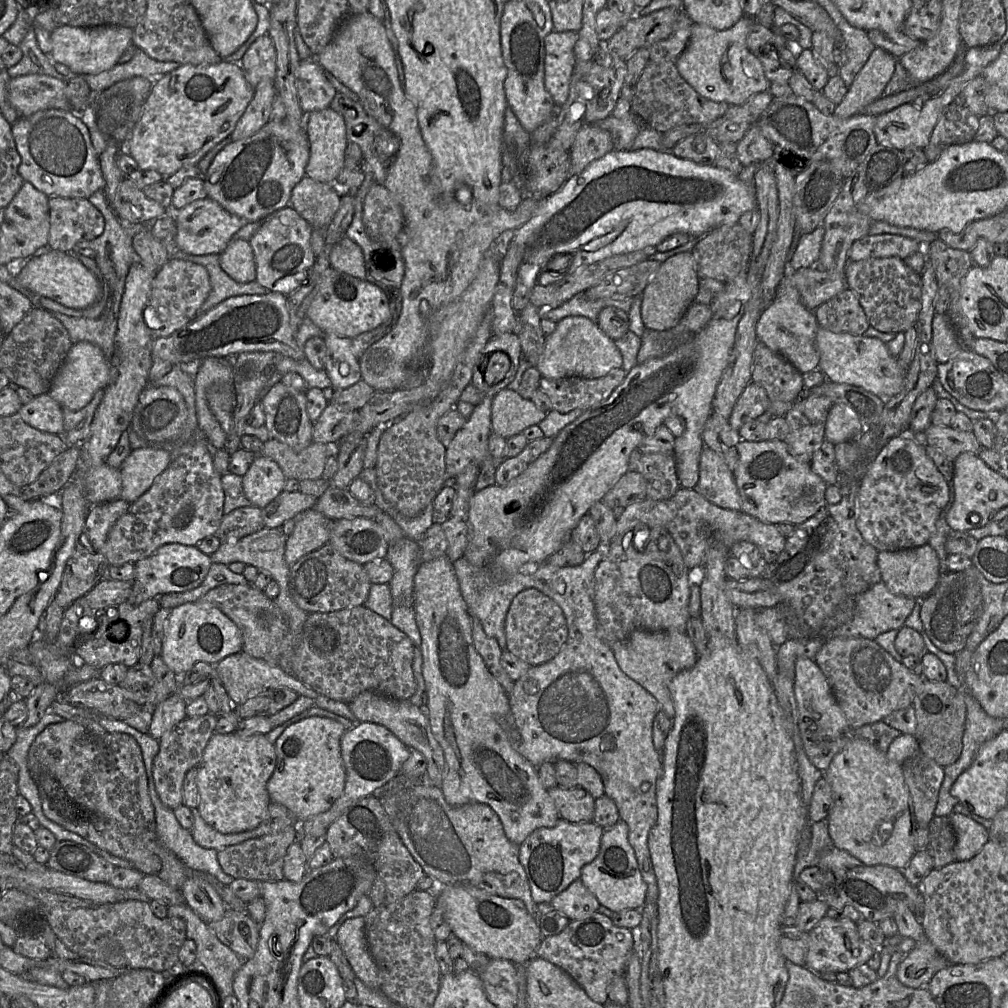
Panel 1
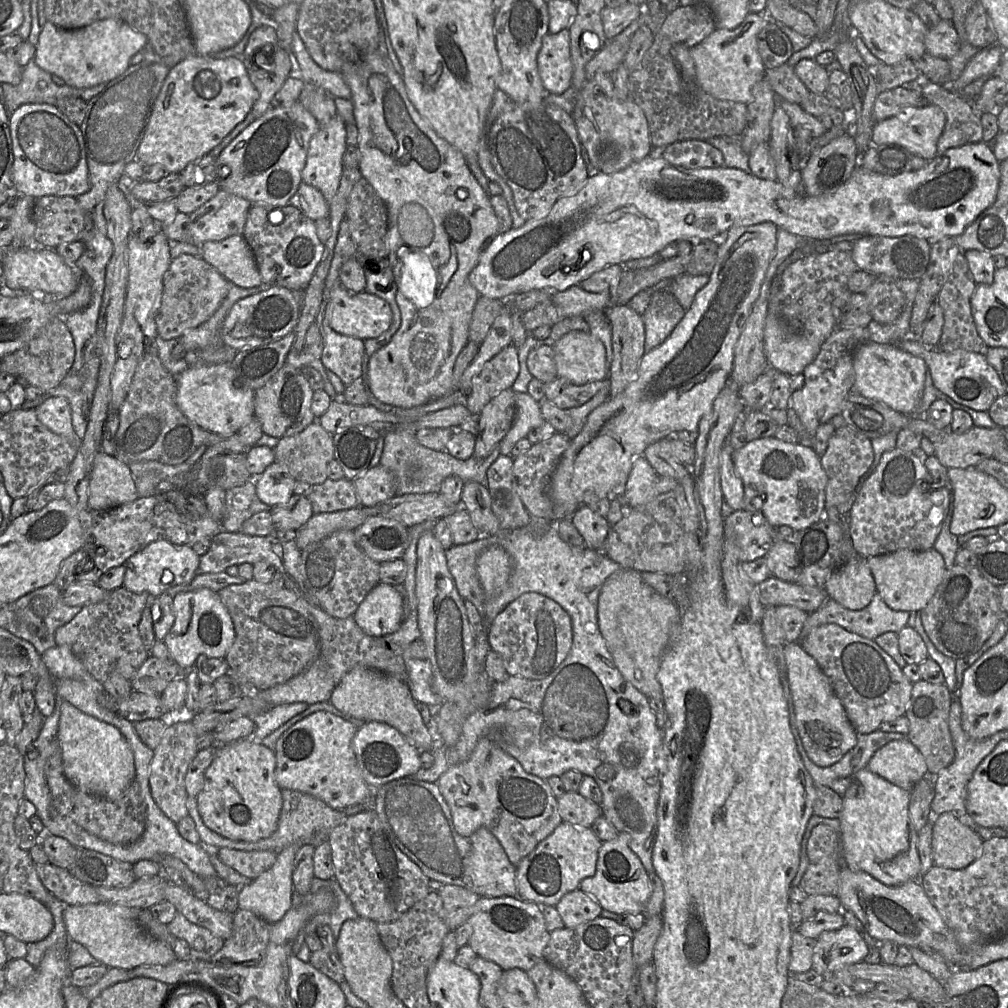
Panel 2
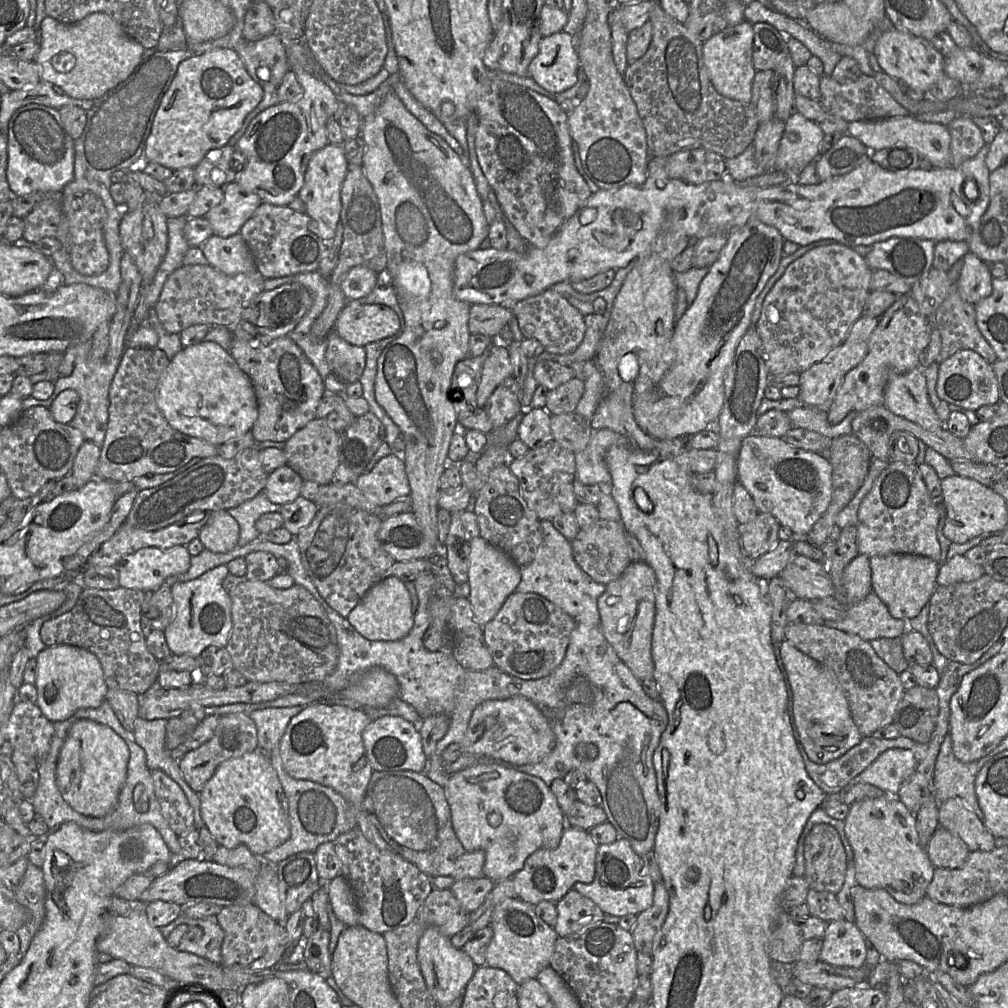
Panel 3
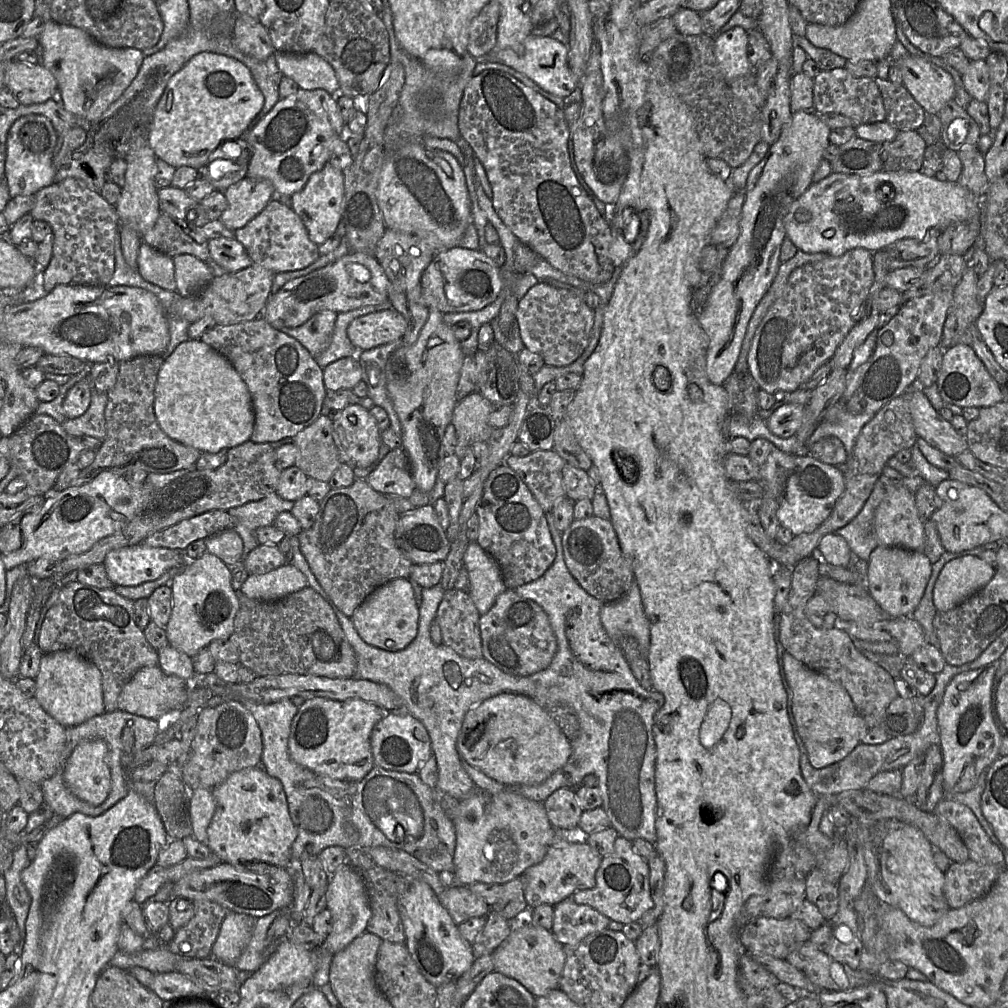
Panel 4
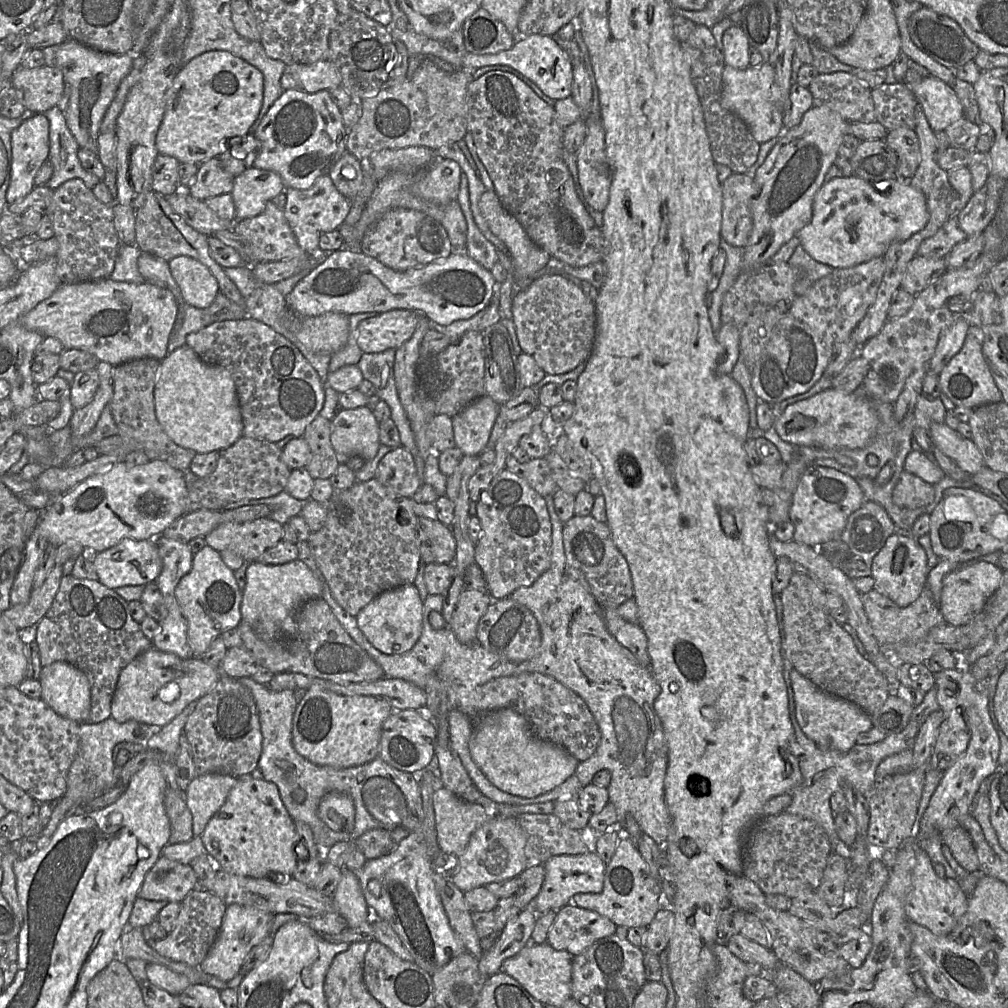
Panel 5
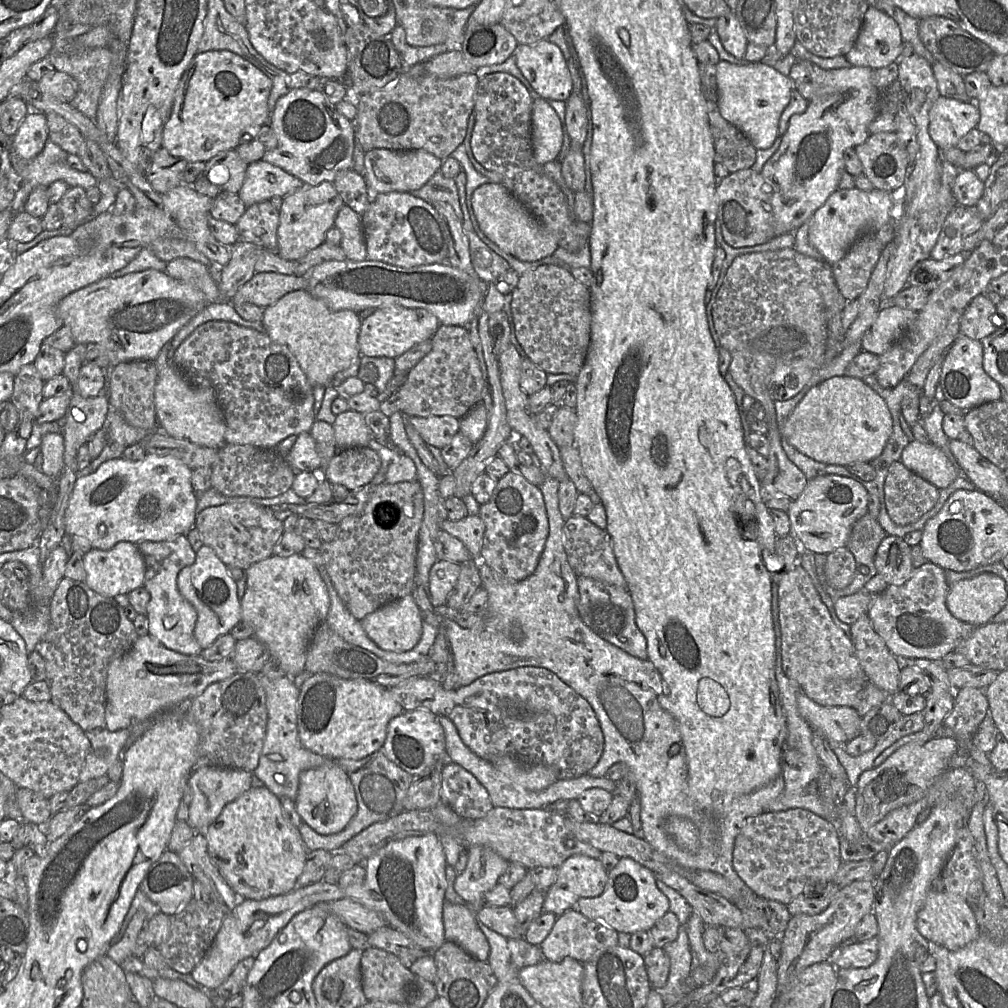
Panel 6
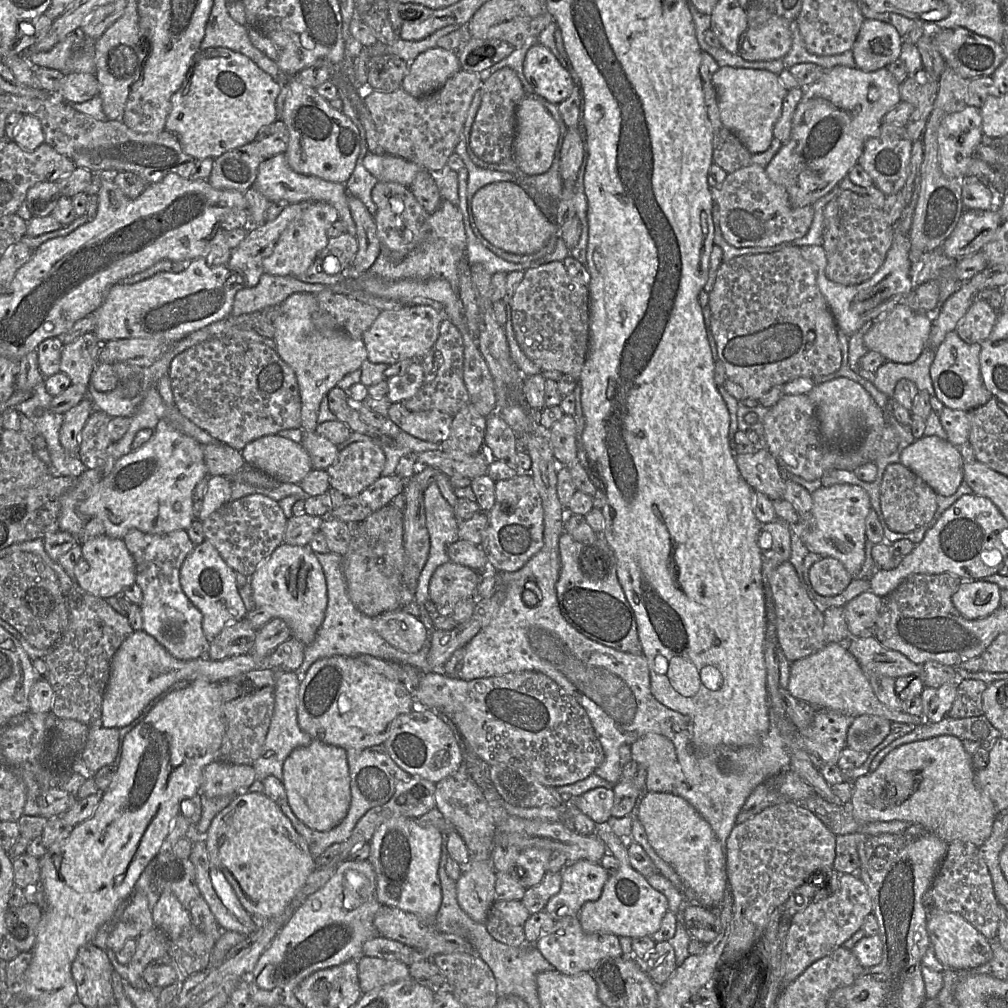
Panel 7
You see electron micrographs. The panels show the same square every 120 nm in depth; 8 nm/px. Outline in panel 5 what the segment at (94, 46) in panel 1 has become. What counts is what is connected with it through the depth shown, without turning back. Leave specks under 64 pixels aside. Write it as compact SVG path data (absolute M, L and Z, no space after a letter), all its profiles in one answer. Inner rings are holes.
M71 38L60 44L56 54L55 67L61 70L64 82L70 88L65 120L80 148L97 153L100 124L116 95L121 81L132 69L134 56L132 53L103 53Z

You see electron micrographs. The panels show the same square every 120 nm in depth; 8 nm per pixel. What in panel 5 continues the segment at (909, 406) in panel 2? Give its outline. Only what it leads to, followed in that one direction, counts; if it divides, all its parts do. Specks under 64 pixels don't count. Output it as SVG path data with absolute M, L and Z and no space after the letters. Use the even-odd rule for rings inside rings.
M932 423L929 428L929 436L935 447L968 474L974 475L986 466L976 444L945 423Z

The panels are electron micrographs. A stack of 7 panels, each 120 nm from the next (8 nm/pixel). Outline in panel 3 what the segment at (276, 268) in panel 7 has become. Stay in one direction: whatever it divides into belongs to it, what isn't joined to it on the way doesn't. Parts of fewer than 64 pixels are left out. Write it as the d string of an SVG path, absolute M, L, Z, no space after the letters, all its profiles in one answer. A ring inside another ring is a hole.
M328 143L311 156L304 176L304 184L298 197L305 203L305 213L310 218L309 229L329 243L335 236L341 214L341 188L348 171L343 145Z

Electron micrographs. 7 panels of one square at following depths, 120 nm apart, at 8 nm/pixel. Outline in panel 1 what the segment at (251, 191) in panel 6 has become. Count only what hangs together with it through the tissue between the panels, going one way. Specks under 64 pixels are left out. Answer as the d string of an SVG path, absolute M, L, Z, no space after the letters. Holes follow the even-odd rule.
M208 197L196 200L175 211L174 218L176 244L180 251L192 255L222 253L237 231L245 224L240 217L229 213L219 203Z

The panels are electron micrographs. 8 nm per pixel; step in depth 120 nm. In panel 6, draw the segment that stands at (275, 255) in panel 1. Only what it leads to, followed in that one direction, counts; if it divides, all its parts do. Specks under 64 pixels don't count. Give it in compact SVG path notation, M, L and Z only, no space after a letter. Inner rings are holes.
M270 200L247 207L235 223L239 239L273 252L278 248L278 225L279 211L273 207Z

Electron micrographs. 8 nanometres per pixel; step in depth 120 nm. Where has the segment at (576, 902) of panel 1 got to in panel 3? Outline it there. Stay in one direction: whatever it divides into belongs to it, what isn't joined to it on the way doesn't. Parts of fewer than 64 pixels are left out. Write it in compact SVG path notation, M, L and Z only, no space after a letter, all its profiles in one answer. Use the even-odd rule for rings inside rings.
M573 888L555 903L557 922L553 927L559 937L579 933L604 921L604 913L589 898Z

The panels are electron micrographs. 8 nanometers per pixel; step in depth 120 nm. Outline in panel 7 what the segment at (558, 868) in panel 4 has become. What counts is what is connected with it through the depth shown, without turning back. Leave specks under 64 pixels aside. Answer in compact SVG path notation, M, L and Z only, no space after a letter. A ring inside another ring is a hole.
M580 860L568 865L561 872L561 889L547 903L544 911L555 922L578 916L582 906L597 901L608 881L608 874L599 863Z

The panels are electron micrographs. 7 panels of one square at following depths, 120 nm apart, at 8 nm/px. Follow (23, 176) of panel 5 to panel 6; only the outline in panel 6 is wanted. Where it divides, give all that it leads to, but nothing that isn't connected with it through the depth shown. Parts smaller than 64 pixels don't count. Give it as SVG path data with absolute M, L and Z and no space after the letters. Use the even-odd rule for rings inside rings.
M29 110L12 138L12 149L23 159L40 154L48 139L47 119L43 112Z

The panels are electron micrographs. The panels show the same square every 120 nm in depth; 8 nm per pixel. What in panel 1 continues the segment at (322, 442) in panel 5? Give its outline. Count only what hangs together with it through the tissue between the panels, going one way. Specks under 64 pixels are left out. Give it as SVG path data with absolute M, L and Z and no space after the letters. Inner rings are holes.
M270 438L263 443L261 454L275 461L281 468L286 479L316 480L322 473L331 454L330 445L313 441L307 448L295 451L287 444Z

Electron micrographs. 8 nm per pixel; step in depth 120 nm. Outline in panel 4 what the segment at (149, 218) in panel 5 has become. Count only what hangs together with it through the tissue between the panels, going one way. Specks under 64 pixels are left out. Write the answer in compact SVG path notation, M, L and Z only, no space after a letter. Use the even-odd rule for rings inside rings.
M161 213L152 228L145 232L141 239L144 243L175 257L190 254L207 263L211 259L208 239L189 228L183 220Z

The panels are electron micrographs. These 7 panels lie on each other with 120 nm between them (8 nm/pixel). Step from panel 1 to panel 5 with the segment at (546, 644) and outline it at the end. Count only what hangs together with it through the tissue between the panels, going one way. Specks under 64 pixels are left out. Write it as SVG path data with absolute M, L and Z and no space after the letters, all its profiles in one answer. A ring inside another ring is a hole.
M510 596L492 600L477 626L477 642L499 657L521 662L534 657L541 645L541 631L534 614Z

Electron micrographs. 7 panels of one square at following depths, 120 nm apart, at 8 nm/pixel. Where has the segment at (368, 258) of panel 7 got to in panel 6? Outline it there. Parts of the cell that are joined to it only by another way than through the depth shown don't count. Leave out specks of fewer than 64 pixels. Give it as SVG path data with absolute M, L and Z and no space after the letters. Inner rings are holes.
M352 168L340 171L332 182L344 204L360 216L369 206L368 187L364 176Z

